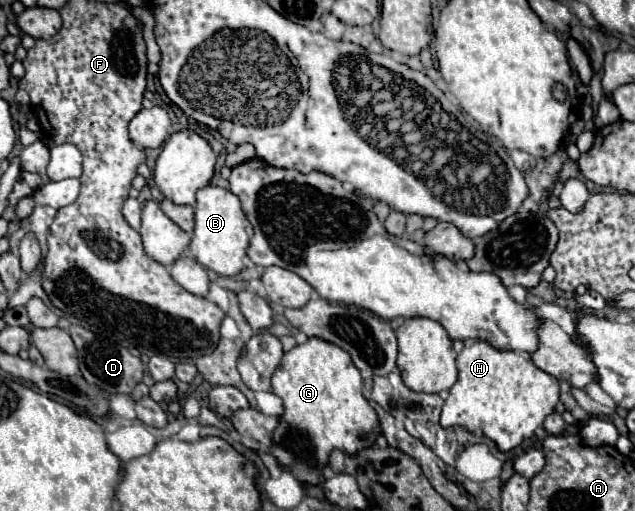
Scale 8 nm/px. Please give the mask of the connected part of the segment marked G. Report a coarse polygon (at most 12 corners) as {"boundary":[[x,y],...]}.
{"boundary":[[293,347],[271,391],[285,411],[269,455],[321,485],[333,449],[377,445],[351,357]]}

